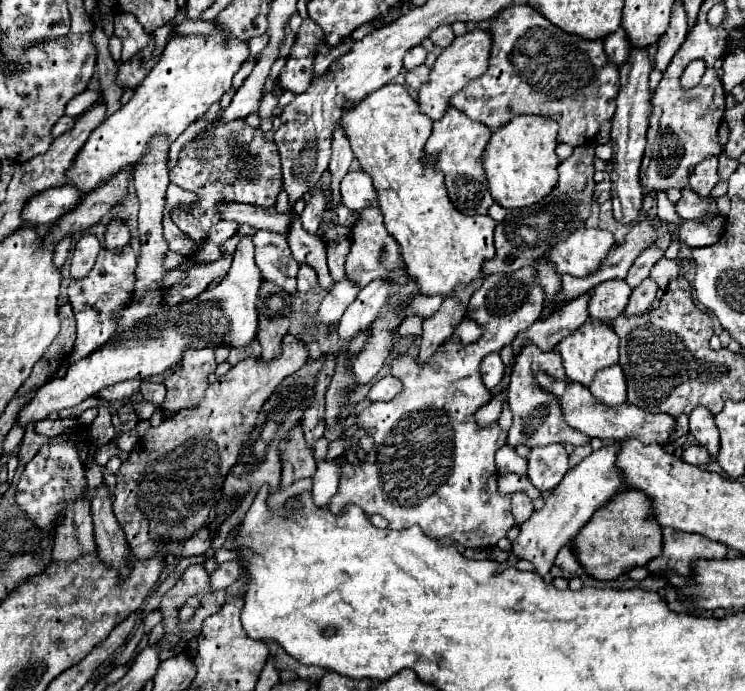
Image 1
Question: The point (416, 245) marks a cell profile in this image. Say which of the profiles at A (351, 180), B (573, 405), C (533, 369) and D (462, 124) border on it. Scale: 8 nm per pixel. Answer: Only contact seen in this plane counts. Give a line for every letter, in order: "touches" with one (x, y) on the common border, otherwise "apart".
A: touches (372, 184)
B: apart
C: apart
D: touches (444, 178)

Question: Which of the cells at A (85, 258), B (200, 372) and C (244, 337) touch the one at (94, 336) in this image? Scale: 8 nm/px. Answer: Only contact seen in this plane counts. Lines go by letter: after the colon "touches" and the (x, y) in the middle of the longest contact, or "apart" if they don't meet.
A: touches (90, 269)
B: apart
C: touches (91, 353)

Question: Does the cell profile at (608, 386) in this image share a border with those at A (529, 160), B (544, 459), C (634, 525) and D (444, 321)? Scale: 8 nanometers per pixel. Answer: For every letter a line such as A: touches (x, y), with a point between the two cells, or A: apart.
A: apart
B: apart
C: apart
D: apart

